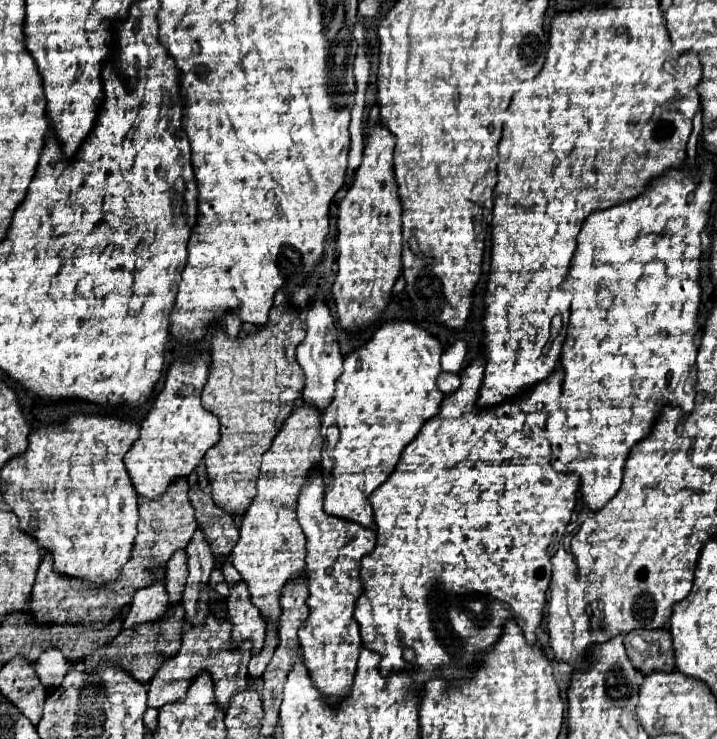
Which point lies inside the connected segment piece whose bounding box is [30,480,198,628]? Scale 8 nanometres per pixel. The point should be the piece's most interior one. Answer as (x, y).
(166, 525)

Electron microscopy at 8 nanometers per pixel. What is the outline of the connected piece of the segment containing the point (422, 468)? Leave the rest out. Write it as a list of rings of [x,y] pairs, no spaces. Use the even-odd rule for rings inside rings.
[[[478,356],[462,374],[460,374],[460,388],[452,394],[448,394],[442,402],[440,412],[430,418],[418,436],[404,448],[400,462],[396,470],[390,474],[390,478],[370,494],[370,502],[374,508],[374,520],[378,526],[378,540],[372,554],[368,554],[362,560],[362,584],[364,592],[356,602],[356,620],[360,624],[362,634],[362,646],[380,654],[380,670],[384,674],[394,672],[408,672],[414,690],[422,692],[422,686],[426,686],[426,678],[434,678],[434,674],[442,674],[442,678],[462,678],[462,674],[470,674],[470,666],[474,666],[474,654],[482,654],[482,650],[488,650],[498,642],[502,636],[502,624],[508,620],[514,620],[526,638],[526,642],[536,644],[536,628],[542,624],[542,608],[546,604],[546,590],[552,576],[552,564],[550,558],[556,552],[556,542],[560,542],[562,534],[566,532],[566,526],[572,518],[576,500],[578,500],[578,476],[574,474],[562,474],[554,472],[550,464],[550,442],[544,436],[546,420],[548,420],[548,408],[550,404],[558,402],[560,396],[560,384],[562,384],[562,368],[556,368],[556,372],[534,386],[534,390],[526,392],[524,396],[504,402],[500,406],[492,408],[476,408],[478,390],[484,378],[484,356]]]

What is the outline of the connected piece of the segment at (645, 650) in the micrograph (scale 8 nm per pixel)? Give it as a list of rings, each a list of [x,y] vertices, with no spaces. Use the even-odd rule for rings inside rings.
[[[638,630],[630,632],[624,636],[624,646],[628,652],[628,658],[636,670],[640,670],[644,676],[652,674],[654,670],[658,672],[674,672],[676,662],[674,662],[674,648],[672,648],[672,636],[668,630]]]

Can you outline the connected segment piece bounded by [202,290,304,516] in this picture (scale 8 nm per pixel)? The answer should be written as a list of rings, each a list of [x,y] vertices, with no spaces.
[[[278,290],[270,322],[244,340],[230,340],[216,330],[212,338],[212,370],[202,392],[202,406],[220,420],[220,442],[204,456],[212,500],[232,516],[242,516],[256,494],[262,454],[290,416],[304,390],[304,374],[296,362],[296,346],[304,338],[300,314]]]

